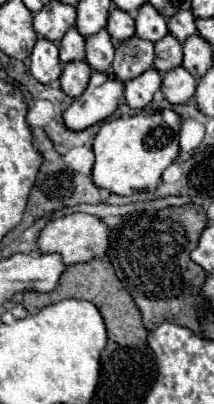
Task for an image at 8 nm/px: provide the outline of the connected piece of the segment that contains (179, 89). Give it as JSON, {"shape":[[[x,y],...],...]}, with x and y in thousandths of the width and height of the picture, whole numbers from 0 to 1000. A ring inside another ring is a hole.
{"shape":[[[818,166],[762,186],[752,225],[790,255],[846,260],[846,255],[874,255],[911,235],[911,215],[921,215],[911,191],[855,166]]]}

